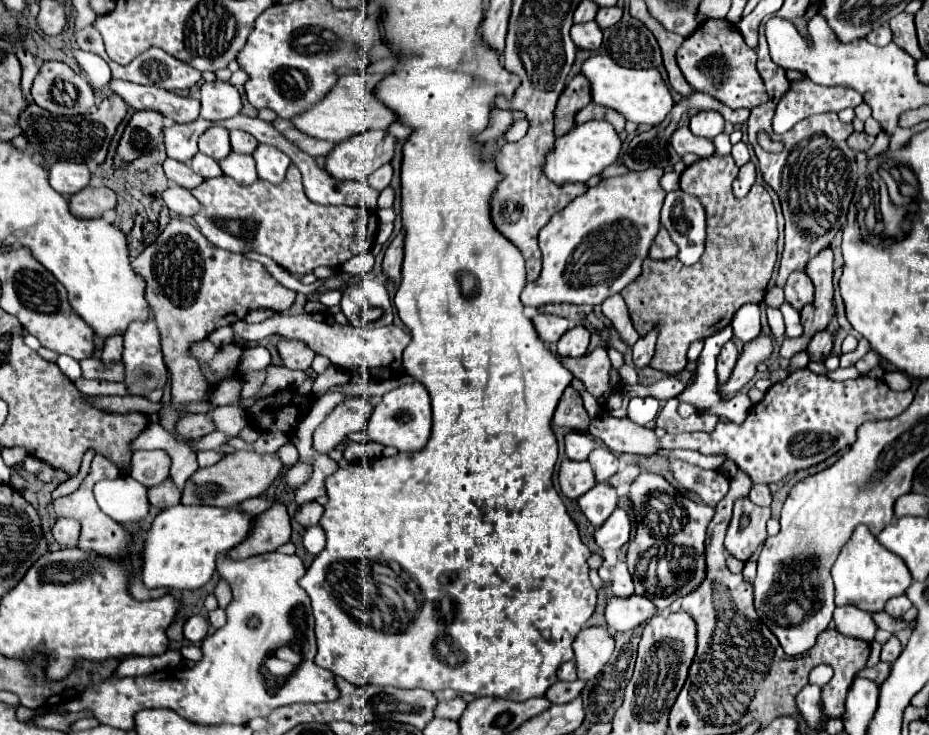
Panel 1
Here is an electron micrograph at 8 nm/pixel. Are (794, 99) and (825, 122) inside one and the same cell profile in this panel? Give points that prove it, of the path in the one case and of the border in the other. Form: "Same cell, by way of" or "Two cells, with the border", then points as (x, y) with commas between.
Two cells, with the border (789, 130), (792, 129), (794, 125), (797, 125), (800, 121), (806, 119), (806, 117), (811, 117), (812, 115), (827, 112), (834, 112), (838, 114)

